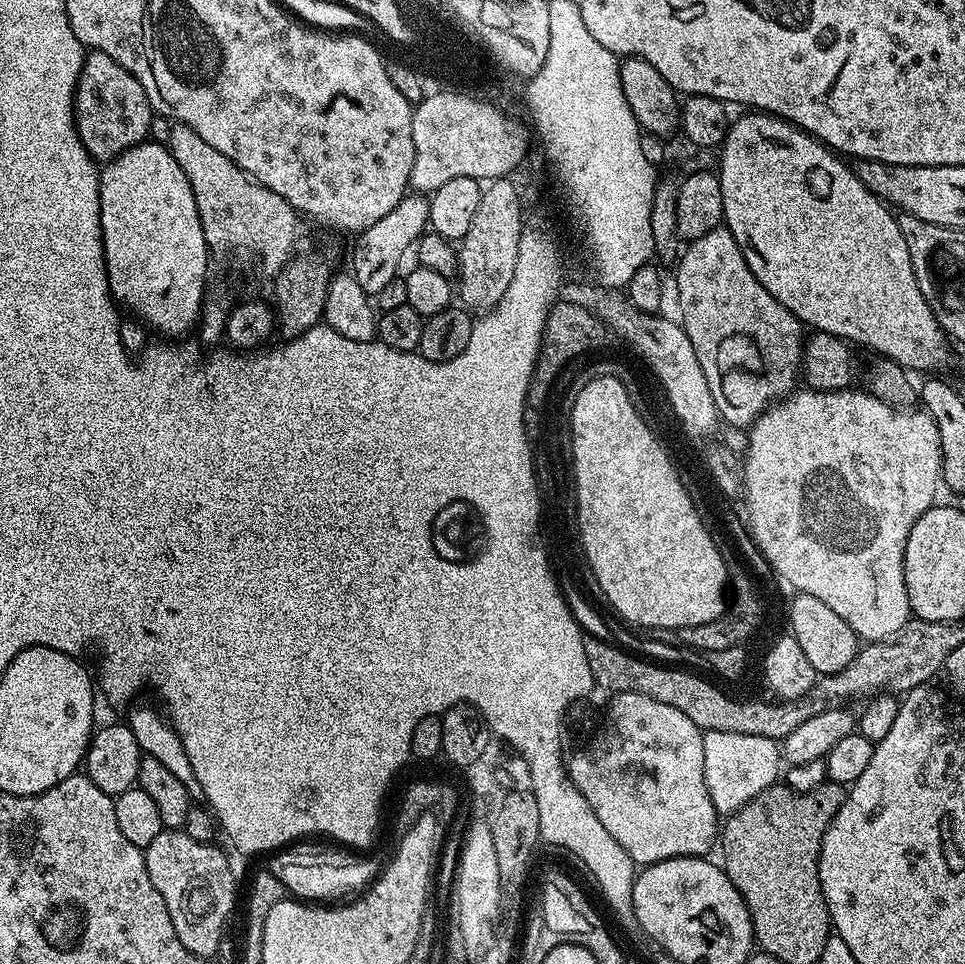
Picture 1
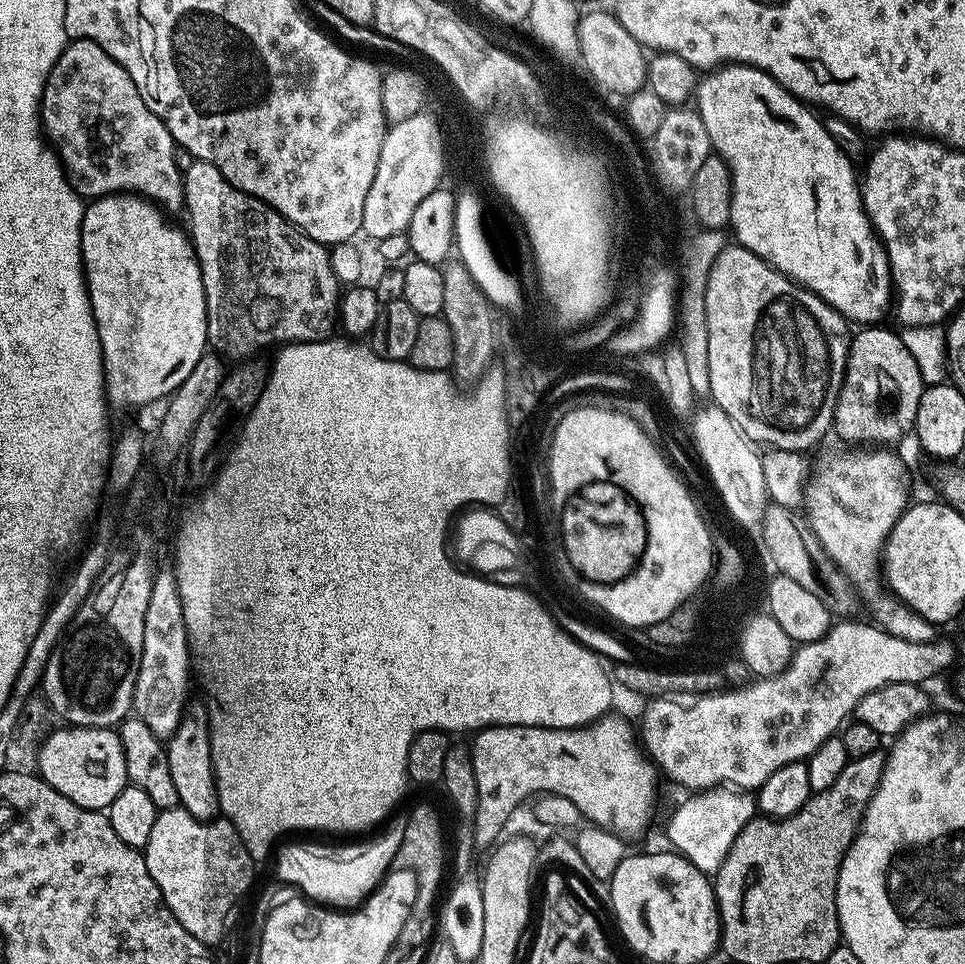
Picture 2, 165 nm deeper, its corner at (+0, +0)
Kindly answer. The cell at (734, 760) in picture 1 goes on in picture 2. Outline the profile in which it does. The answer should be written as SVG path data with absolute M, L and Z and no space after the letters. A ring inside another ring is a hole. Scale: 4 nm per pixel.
M715 786L693 793L673 814L668 824L671 847L680 852L705 875L713 875L720 868L742 826L756 814L755 797L747 791L730 786Z

